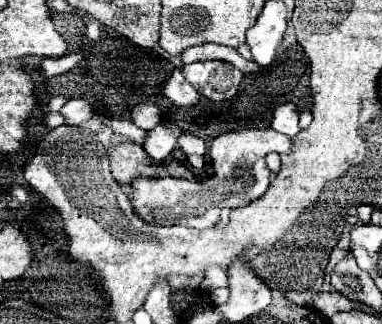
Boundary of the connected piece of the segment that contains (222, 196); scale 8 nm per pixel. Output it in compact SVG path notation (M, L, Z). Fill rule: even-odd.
M272 127L264 129L240 129L230 131L216 137L210 145L210 159L214 167L214 175L204 181L202 195L186 195L184 179L174 177L160 177L160 179L136 179L130 185L128 199L134 207L134 213L150 223L150 225L188 225L202 229L204 225L218 221L218 211L222 207L244 207L254 199L262 197L270 185L272 171L266 165L268 153L286 153L292 147L292 139L274 131ZM156 183L158 183L158 197L156 197Z

